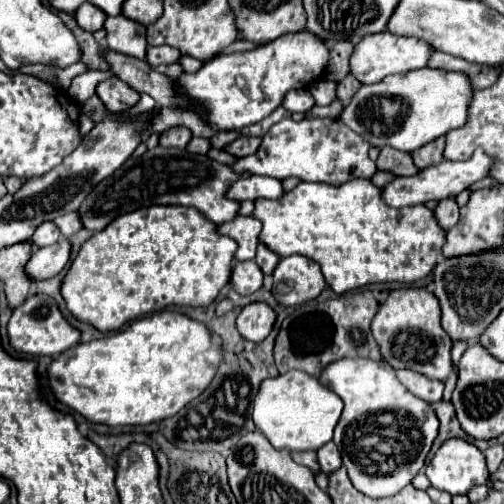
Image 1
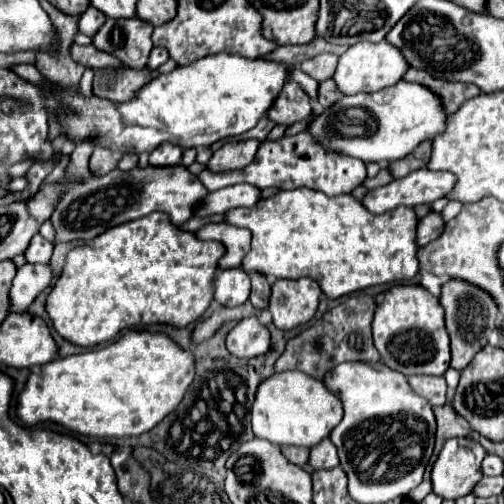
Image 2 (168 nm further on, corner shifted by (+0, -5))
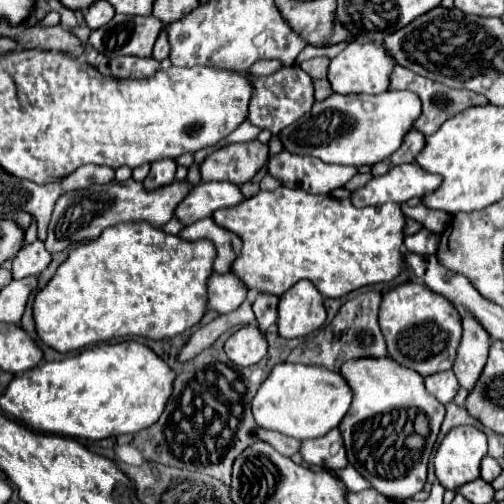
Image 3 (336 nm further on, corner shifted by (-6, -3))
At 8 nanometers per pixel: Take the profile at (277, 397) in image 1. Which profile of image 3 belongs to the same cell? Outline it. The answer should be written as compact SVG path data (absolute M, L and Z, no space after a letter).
M278 364L272 374L262 382L252 400L256 424L298 440L320 438L340 424L352 402L352 390L338 372L324 370L322 366L304 364Z

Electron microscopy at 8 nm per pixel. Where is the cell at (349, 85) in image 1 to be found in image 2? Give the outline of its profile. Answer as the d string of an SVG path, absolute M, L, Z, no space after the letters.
M324 80L320 82L320 88L318 88L318 104L322 108L330 108L342 94L338 92L334 80Z

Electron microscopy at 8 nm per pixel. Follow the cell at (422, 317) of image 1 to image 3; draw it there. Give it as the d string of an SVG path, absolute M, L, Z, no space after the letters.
M406 282L406 284L390 290L380 304L378 322L382 328L382 334L384 334L386 346L388 346L388 356L392 360L396 360L400 366L412 368L420 376L430 376L430 374L444 372L444 370L452 368L454 358L456 358L456 348L458 348L460 336L462 336L460 314L452 306L452 302L448 302L444 296L432 292L428 286L418 284L418 282Z

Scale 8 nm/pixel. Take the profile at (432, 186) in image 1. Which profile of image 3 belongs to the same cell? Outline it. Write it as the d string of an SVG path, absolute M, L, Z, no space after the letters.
M418 164L394 166L388 174L372 178L364 188L352 192L352 204L356 208L382 206L386 202L408 202L410 198L420 198L440 188L442 176L430 174Z

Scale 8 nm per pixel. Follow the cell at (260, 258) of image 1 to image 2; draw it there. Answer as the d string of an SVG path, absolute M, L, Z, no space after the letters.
M252 272L250 280L252 280L252 292L250 292L252 306L256 310L266 310L270 298L270 280L258 272Z

